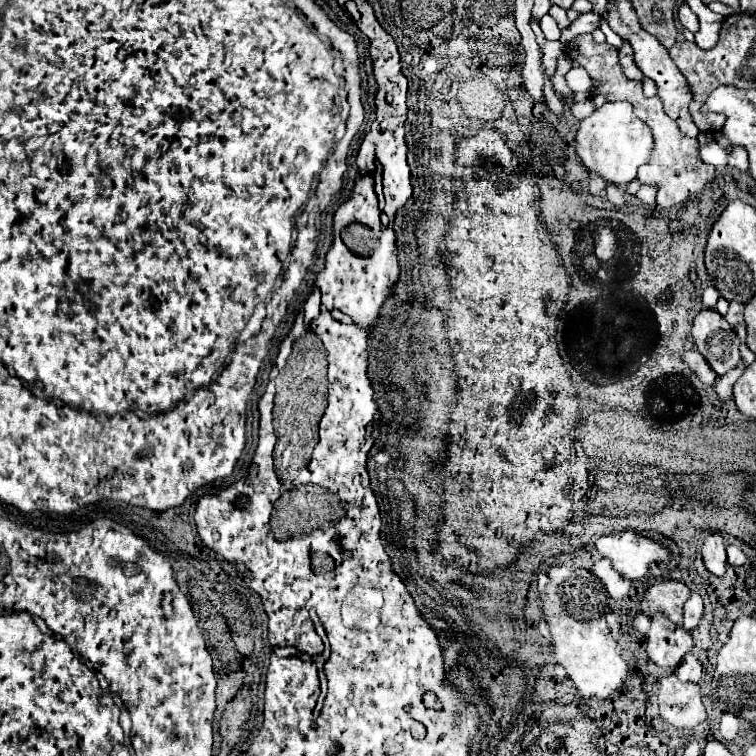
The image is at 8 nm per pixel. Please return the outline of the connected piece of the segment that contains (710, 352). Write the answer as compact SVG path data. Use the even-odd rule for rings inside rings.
M701 309L693 319L693 341L717 375L725 375L739 361L739 337L715 309Z

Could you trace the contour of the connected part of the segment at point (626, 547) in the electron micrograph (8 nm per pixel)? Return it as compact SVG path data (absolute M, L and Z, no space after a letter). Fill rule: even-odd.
M631 529L603 535L595 545L597 551L607 557L613 569L625 579L643 579L649 571L649 563L671 561L673 557L669 547Z

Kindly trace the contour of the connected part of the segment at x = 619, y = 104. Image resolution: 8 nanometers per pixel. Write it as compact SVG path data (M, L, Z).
M613 101L599 107L591 117L583 119L577 131L577 155L579 159L599 173L607 183L625 187L637 177L637 169L649 161L653 153L653 133L633 113L633 105L627 101Z

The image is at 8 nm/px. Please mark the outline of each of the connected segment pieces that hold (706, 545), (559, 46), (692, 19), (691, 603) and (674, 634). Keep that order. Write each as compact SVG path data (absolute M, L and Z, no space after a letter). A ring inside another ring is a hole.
M721 533L707 535L707 539L701 545L701 555L703 555L705 567L713 575L723 575L725 573L727 555L725 555L725 543L723 543L723 535Z
M531 18L530 26L531 29L533 29L536 35L536 40L543 51L542 64L545 73L551 82L551 77L557 68L557 60L566 54L566 47L560 41L547 41L543 36L537 19Z
M683 3L683 5L679 7L679 21L681 21L681 25L683 25L685 29L689 29L691 33L697 33L697 31L699 31L699 19L697 19L697 15L689 9L687 3Z
M691 591L691 597L689 597L689 599L687 599L687 603L685 603L683 627L685 627L687 631L695 629L695 627L697 627L697 623L699 623L699 619L701 619L701 613L703 613L703 599L701 599L701 595L699 595L699 593Z
M655 615L651 619L651 629L647 633L647 653L653 663L667 669L677 669L693 645L693 637L667 617Z

